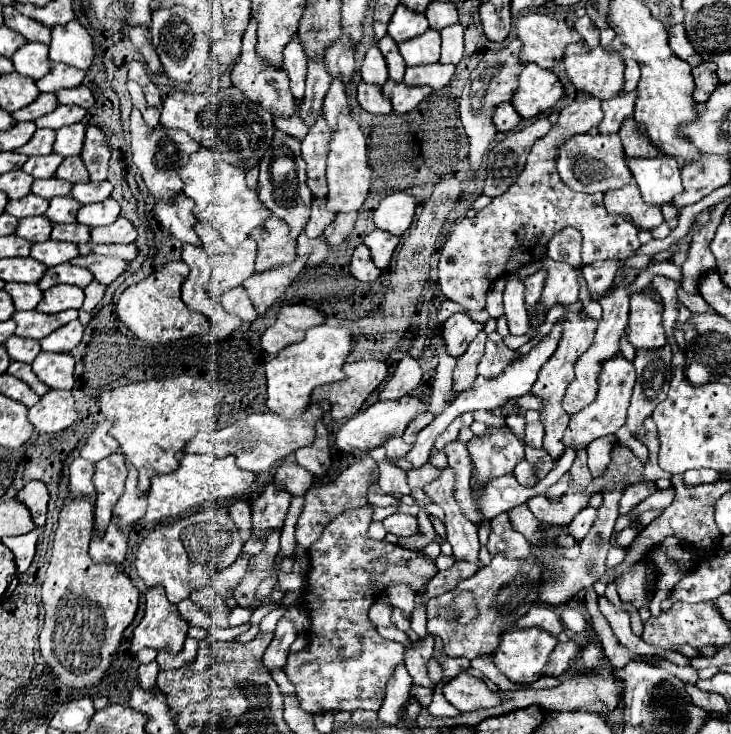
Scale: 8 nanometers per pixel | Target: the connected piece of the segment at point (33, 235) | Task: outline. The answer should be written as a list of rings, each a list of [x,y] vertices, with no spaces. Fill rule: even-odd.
[[[43,215],[39,217],[25,217],[19,221],[19,227],[15,231],[15,235],[31,241],[31,243],[41,243],[47,241],[51,233],[51,221]]]

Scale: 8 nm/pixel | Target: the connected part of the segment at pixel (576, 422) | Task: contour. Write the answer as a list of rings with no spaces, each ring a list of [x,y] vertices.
[[[619,355],[619,357],[611,359],[611,361],[605,361],[599,383],[601,383],[601,387],[599,387],[599,397],[597,397],[595,405],[589,405],[587,409],[583,409],[575,417],[571,417],[571,423],[569,423],[567,433],[563,437],[565,449],[573,447],[575,451],[581,451],[591,441],[595,441],[599,437],[605,437],[605,435],[613,435],[625,425],[625,417],[627,417],[629,401],[631,401],[631,389],[635,385],[633,363],[629,363],[623,355]]]

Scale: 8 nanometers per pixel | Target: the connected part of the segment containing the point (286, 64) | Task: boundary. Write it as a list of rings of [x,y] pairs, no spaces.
[[[295,37],[283,53],[283,69],[289,75],[291,81],[291,93],[295,101],[303,101],[305,93],[305,77],[307,77],[307,59],[303,53],[303,47],[299,45],[299,39]]]

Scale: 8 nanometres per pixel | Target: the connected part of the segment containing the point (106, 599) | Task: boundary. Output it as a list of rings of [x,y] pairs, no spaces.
[[[69,497],[59,513],[59,527],[55,531],[51,549],[53,553],[43,583],[43,607],[47,615],[39,635],[39,651],[47,661],[47,667],[67,689],[95,687],[103,681],[117,655],[123,631],[131,625],[139,607],[139,591],[135,589],[135,585],[127,575],[121,575],[115,565],[95,565],[91,561],[87,553],[91,533],[93,533],[93,501],[87,501],[85,497],[81,499]]]

